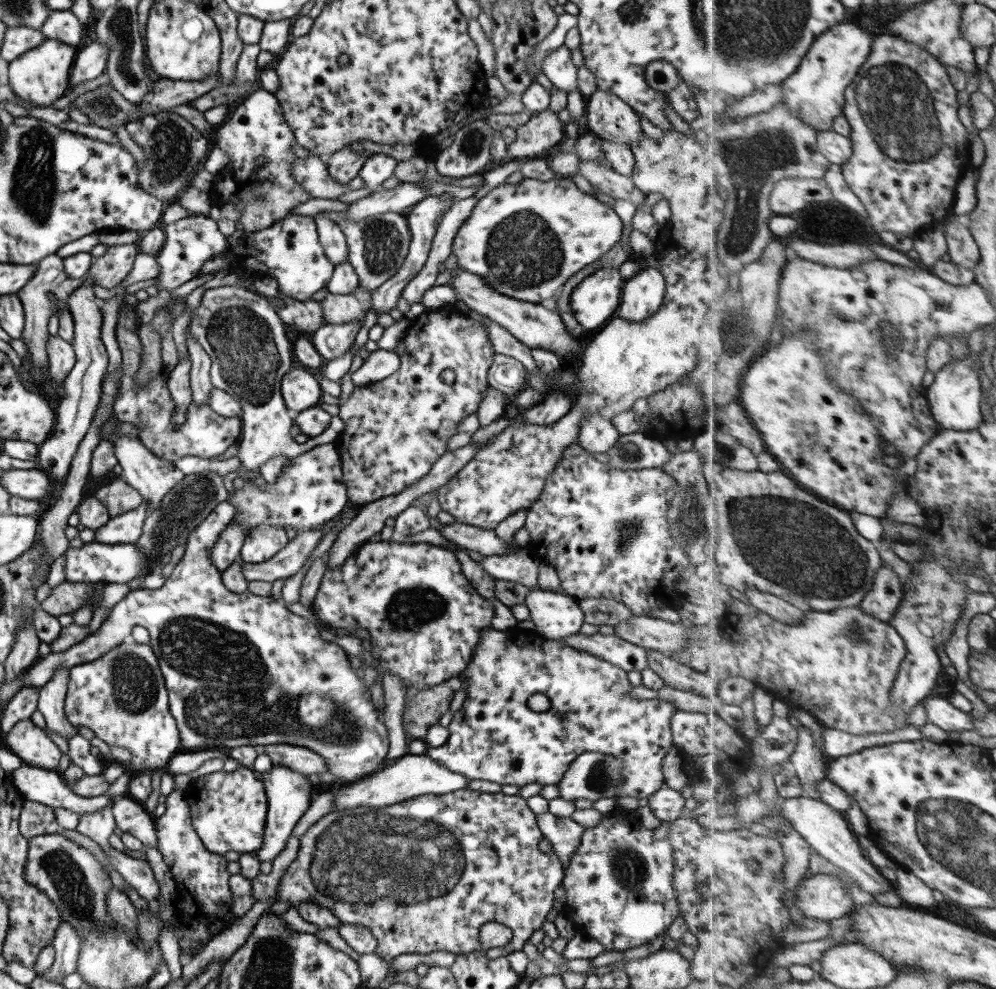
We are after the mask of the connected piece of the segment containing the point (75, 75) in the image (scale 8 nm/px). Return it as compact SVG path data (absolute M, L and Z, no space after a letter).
M98 41L78 50L70 72L68 89L63 96L68 96L79 84L96 79L104 74L110 51L108 45Z

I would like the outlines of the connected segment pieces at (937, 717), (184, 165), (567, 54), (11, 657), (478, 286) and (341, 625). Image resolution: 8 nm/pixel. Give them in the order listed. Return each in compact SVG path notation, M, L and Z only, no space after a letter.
M935 696L925 702L928 710L928 722L940 726L948 732L976 730L975 717L956 707L949 696Z
M170 111L156 116L146 116L126 124L126 132L144 153L143 167L139 168L139 185L152 196L162 201L173 201L189 185L191 176L207 159L212 143L196 130L188 120Z
M566 45L559 46L556 51L547 54L547 57L543 58L541 68L552 85L564 90L566 94L578 90L577 68L572 63L571 50Z
M22 619L22 627L18 629L16 644L3 662L5 666L5 682L12 682L23 675L23 672L30 668L40 658L38 646L41 643L33 628L33 623L28 619Z
M459 266L450 286L456 291L458 302L468 305L473 311L502 325L512 336L515 336L520 342L526 343L531 349L542 348L554 352L558 356L578 356L580 358L580 354L584 350L580 337L573 337L568 332L559 313L546 309L540 303L530 303L504 296L488 286L481 276L472 274Z
M390 540L366 542L344 565L327 569L311 609L330 631L352 635L358 629L368 631L377 672L397 676L417 691L457 679L468 666L482 630L492 628L494 618L493 604L464 577L454 552L431 543L408 545Z

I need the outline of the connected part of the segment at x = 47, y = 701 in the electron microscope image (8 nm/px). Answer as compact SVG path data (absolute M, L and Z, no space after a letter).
M60 665L52 678L38 690L37 701L37 710L44 716L46 727L52 732L61 734L66 740L77 734L77 729L65 717L66 683L69 682L69 676L70 669Z

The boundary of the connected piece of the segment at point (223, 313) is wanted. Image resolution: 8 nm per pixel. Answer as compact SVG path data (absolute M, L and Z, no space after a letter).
M236 285L209 288L203 292L200 305L193 310L189 324L191 333L212 360L211 383L214 387L231 394L241 404L242 434L237 457L242 461L244 470L258 471L260 466L273 456L287 455L293 459L317 445L332 443L340 437L345 427L344 421L338 415L332 417L330 426L322 434L310 437L305 443L299 444L290 437L294 414L285 405L281 393L281 380L297 364L293 354L293 342L288 339L284 322L276 314L277 308L268 299L260 297L254 289L248 290Z

